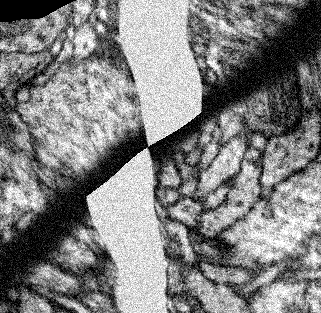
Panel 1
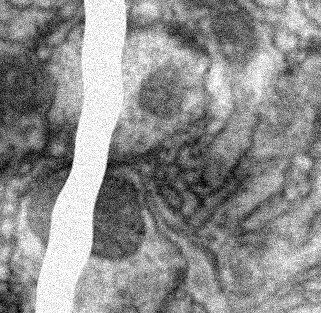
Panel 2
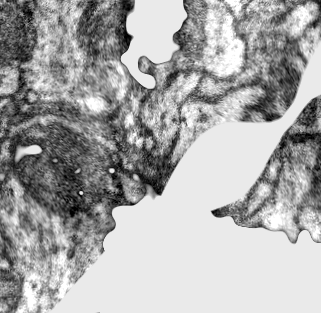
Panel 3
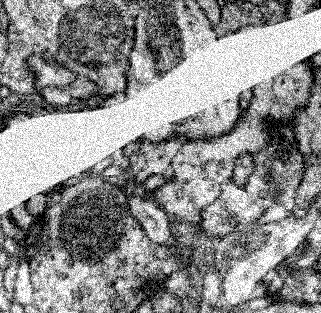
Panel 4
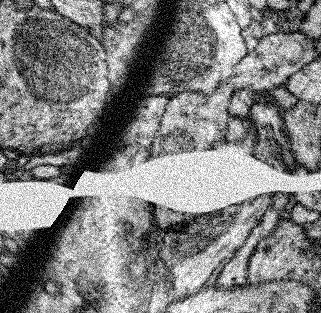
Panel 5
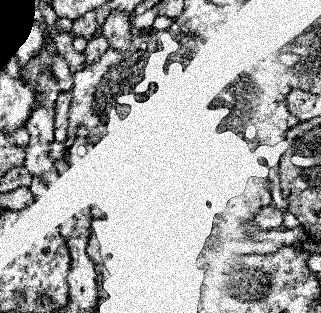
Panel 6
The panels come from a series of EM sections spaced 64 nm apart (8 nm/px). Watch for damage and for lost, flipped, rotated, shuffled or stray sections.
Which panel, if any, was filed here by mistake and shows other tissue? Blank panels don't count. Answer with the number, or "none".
none

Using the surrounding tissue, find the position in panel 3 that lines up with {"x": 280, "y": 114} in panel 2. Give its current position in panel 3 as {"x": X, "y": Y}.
{"x": 232, "y": 62}

